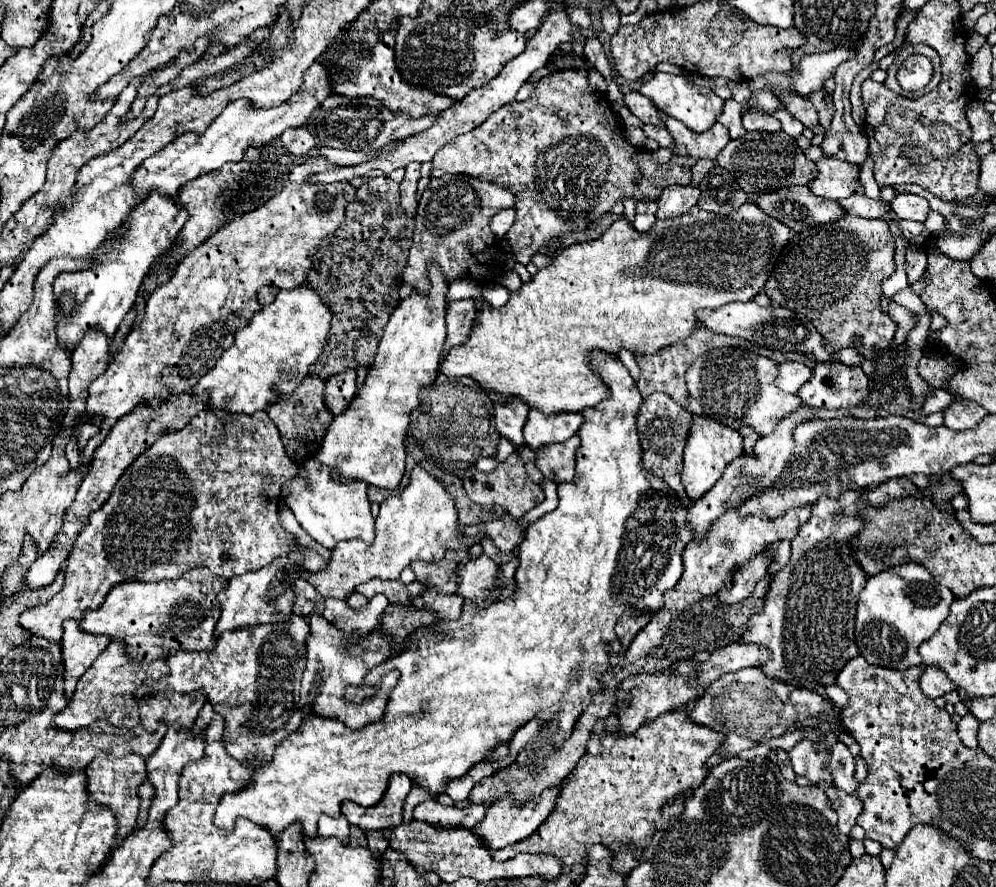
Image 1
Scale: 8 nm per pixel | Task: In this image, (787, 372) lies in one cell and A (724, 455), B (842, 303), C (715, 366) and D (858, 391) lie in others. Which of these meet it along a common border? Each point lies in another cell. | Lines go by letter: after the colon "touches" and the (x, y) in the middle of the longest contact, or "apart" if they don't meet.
A: apart
B: apart
C: touches (778, 386)
D: touches (806, 381)

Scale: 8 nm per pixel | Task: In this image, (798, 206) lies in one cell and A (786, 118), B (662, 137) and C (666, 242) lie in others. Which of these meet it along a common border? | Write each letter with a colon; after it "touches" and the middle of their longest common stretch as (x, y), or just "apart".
A: apart
B: apart
C: touches (771, 216)

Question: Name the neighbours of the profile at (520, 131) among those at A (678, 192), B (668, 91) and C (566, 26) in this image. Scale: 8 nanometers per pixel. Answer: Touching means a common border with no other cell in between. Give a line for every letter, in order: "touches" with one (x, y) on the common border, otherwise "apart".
A: touches (671, 184)
B: apart
C: touches (470, 130)

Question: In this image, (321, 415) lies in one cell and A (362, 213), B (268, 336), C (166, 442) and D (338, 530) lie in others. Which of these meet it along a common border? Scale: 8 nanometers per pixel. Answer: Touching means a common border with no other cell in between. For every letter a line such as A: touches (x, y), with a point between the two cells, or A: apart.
A: touches (318, 376)
B: touches (288, 393)
C: touches (280, 439)
D: touches (306, 460)

